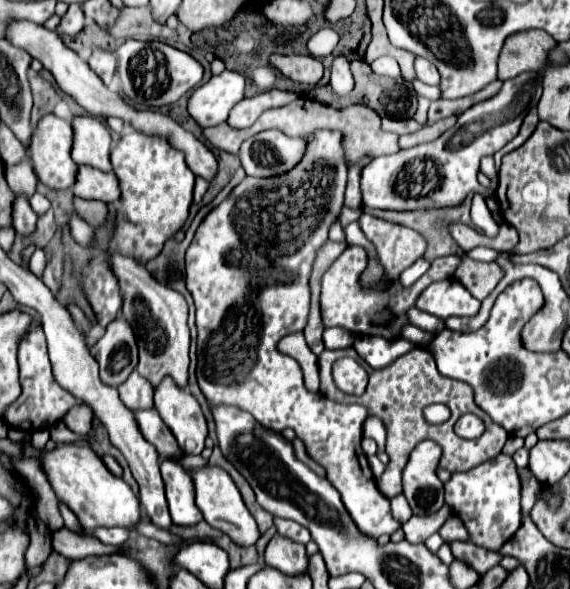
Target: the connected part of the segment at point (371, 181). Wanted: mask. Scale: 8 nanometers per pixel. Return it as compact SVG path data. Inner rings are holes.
M534 72L520 74L512 80L506 80L498 94L492 98L478 102L464 110L458 116L458 122L446 130L438 140L420 144L414 148L400 150L390 156L378 156L374 158L364 170L362 170L362 200L368 208L382 208L382 210L422 210L422 208L446 208L460 204L468 192L480 192L482 196L494 194L492 190L486 190L478 182L478 170L480 170L480 158L492 156L498 152L504 144L508 144L520 130L520 124L530 108L538 104L538 98L542 94L542 78Z

